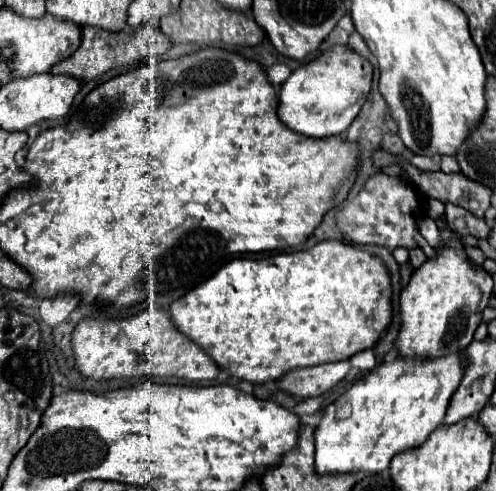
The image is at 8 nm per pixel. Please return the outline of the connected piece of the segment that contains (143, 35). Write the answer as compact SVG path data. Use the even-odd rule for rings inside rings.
M156 22L142 26L138 32L132 32L130 28L126 28L122 32L106 32L106 30L100 30L100 28L86 26L86 28L82 28L80 48L70 58L52 66L50 72L72 76L80 82L88 82L88 80L100 78L102 74L106 74L108 70L114 70L114 68L136 68L136 66L144 64L148 58L162 56L170 46L172 46L172 42L168 40L168 36L164 36L160 32Z

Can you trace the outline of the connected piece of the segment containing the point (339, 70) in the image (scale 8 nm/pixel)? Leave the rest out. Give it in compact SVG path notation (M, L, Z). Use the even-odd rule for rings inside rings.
M334 46L318 60L296 68L280 86L278 118L294 132L308 138L342 134L362 110L372 86L372 64L348 46Z

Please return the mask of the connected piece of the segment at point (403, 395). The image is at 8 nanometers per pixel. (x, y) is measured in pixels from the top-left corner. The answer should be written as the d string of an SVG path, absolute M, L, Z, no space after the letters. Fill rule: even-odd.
M450 354L444 358L388 358L384 364L376 366L368 376L358 380L346 394L342 394L334 404L322 412L322 420L314 430L316 440L316 474L380 474L390 466L390 460L396 454L408 452L420 446L436 428L442 424L450 396L458 388L464 372L464 356ZM350 404L350 416L338 418L336 412L340 406Z

